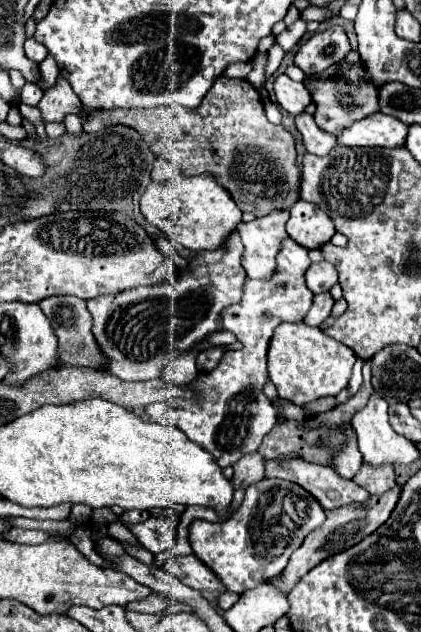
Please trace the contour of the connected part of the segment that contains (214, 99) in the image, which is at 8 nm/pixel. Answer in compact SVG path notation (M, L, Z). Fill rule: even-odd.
M220 77L212 83L212 91L204 97L198 111L188 111L186 107L154 107L154 109L128 109L128 111L92 111L82 119L84 131L98 133L110 125L126 125L140 133L142 141L150 147L156 157L180 159L180 171L186 177L196 177L210 173L214 179L230 193L234 203L242 213L252 213L256 217L266 217L274 211L290 209L300 201L300 169L296 163L296 145L290 131L282 125L272 125L264 115L262 97L252 83L246 79Z

